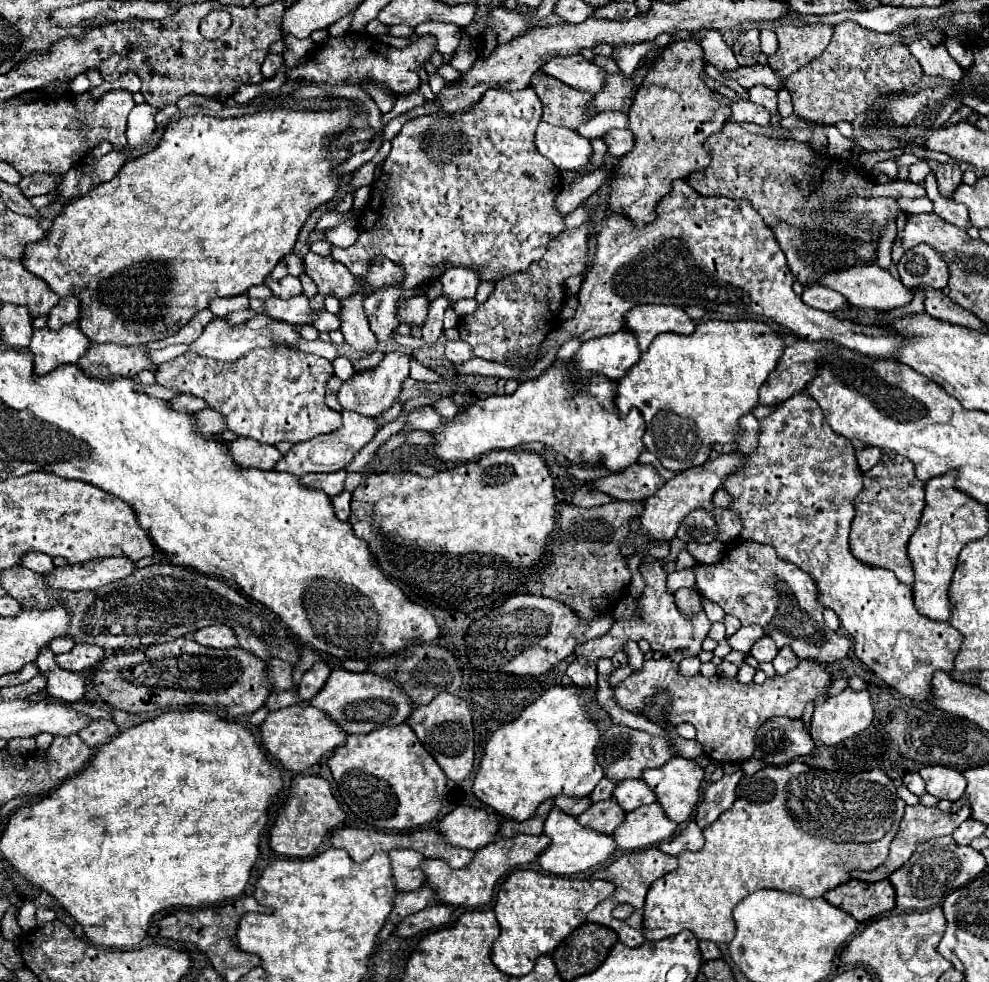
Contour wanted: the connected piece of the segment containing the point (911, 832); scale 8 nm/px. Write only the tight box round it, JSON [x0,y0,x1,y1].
[852,804,970,882]

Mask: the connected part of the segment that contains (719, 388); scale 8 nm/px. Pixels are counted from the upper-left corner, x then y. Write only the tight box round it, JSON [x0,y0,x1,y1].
[616,320,782,472]

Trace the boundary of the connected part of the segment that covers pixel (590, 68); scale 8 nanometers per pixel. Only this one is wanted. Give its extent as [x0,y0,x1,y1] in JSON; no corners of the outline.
[542,54,608,96]

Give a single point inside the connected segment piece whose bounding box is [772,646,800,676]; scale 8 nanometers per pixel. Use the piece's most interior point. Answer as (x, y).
(786, 660)

